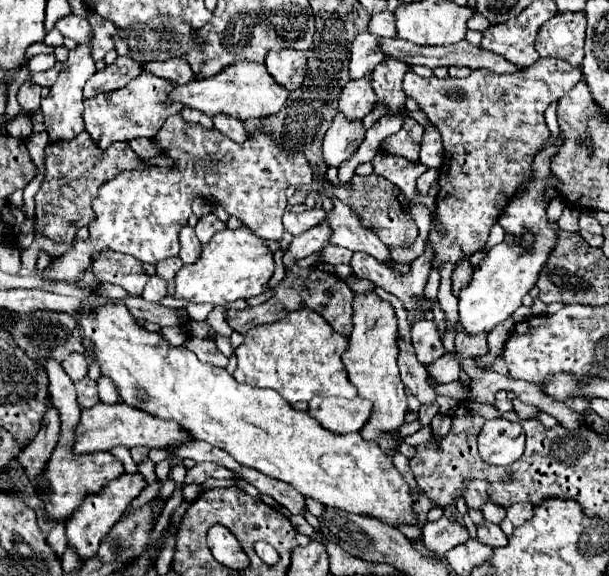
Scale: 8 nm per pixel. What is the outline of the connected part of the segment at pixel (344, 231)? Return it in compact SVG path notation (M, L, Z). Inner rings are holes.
M339 199L333 201L333 211L329 215L329 229L331 245L339 245L352 252L365 252L367 255L373 255L377 261L387 261L389 257L389 247L385 247L379 237L365 227L359 217L351 211L351 207Z

